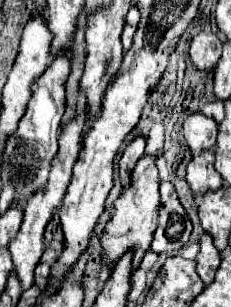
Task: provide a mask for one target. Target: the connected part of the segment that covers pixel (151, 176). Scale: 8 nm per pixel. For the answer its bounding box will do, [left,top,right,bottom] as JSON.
[100,155,158,273]

